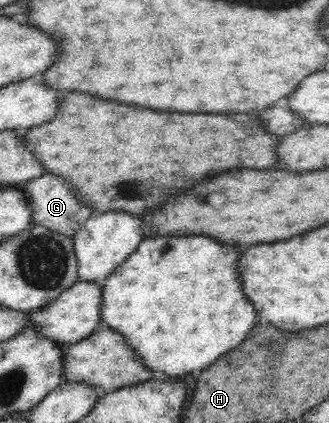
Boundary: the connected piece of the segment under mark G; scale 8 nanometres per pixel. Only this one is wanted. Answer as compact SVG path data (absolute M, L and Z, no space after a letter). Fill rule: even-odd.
M45 172L42 176L25 184L25 192L29 194L29 204L32 204L32 218L36 225L58 231L73 237L80 227L95 213L92 207L81 204L77 194L72 192L72 185L64 178L56 178L56 174Z

